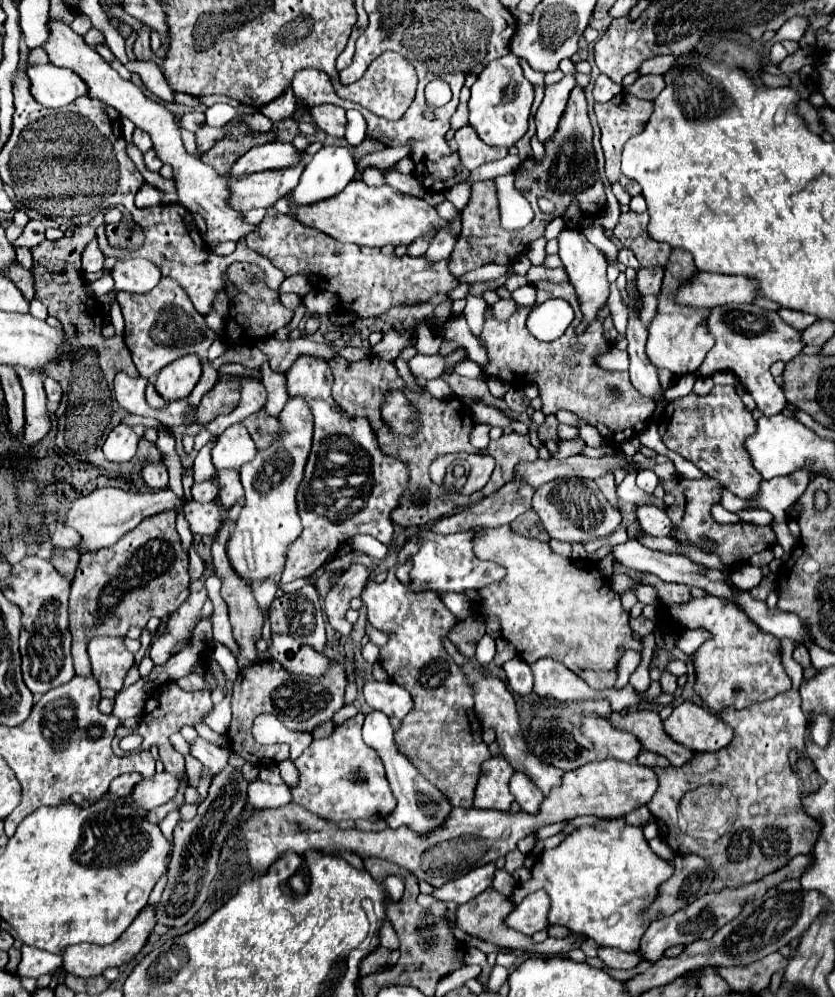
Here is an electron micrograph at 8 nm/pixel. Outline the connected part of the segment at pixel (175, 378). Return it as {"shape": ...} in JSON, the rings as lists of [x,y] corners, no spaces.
{"shape":[[[187,355],[185,359],[179,359],[177,363],[163,367],[163,371],[155,377],[155,389],[165,401],[185,399],[197,385],[199,377],[201,377],[199,357]]]}

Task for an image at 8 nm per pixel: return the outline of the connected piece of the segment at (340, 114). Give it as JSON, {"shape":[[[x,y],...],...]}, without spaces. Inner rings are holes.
{"shape":[[[317,105],[311,109],[311,115],[317,127],[323,129],[327,135],[337,137],[337,139],[345,137],[345,125],[347,125],[345,109],[337,105]]]}

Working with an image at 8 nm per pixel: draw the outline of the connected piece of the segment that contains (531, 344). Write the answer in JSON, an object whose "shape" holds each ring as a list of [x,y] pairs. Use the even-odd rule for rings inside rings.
{"shape":[[[545,279],[537,281],[533,287],[537,289],[535,305],[539,305],[547,299],[553,299],[553,297],[561,297],[573,308],[574,320],[559,339],[541,343],[525,327],[525,319],[529,317],[531,307],[519,305],[517,311],[507,321],[495,319],[491,307],[487,307],[485,323],[483,323],[483,331],[481,331],[481,339],[487,347],[485,373],[489,377],[507,381],[511,385],[537,383],[541,387],[541,401],[545,403],[543,405],[545,415],[551,415],[557,409],[567,409],[567,411],[575,413],[579,419],[585,419],[587,423],[597,427],[597,431],[601,433],[601,437],[607,443],[619,445],[619,443],[639,435],[655,411],[655,401],[643,397],[631,385],[627,371],[621,371],[621,373],[605,371],[595,363],[595,357],[609,349],[609,345],[603,339],[603,319],[609,315],[607,307],[603,307],[603,311],[601,311],[601,319],[597,319],[597,323],[591,323],[589,331],[585,331],[585,335],[581,335],[581,339],[577,339],[574,329],[581,323],[581,309],[573,287],[567,281],[551,283]],[[611,389],[615,389],[617,395],[611,395]]]}

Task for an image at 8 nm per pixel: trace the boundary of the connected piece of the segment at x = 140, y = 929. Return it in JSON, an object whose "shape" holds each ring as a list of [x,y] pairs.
{"shape":[[[145,907],[141,911],[141,915],[137,915],[137,919],[133,919],[133,923],[125,929],[125,935],[121,935],[121,939],[117,939],[109,947],[93,947],[93,945],[87,945],[87,943],[65,947],[65,953],[63,953],[63,969],[65,969],[65,973],[81,977],[81,979],[89,979],[89,977],[101,975],[109,967],[121,967],[123,963],[131,961],[141,951],[141,947],[147,943],[149,933],[153,931],[153,925],[155,925],[153,907]]]}

